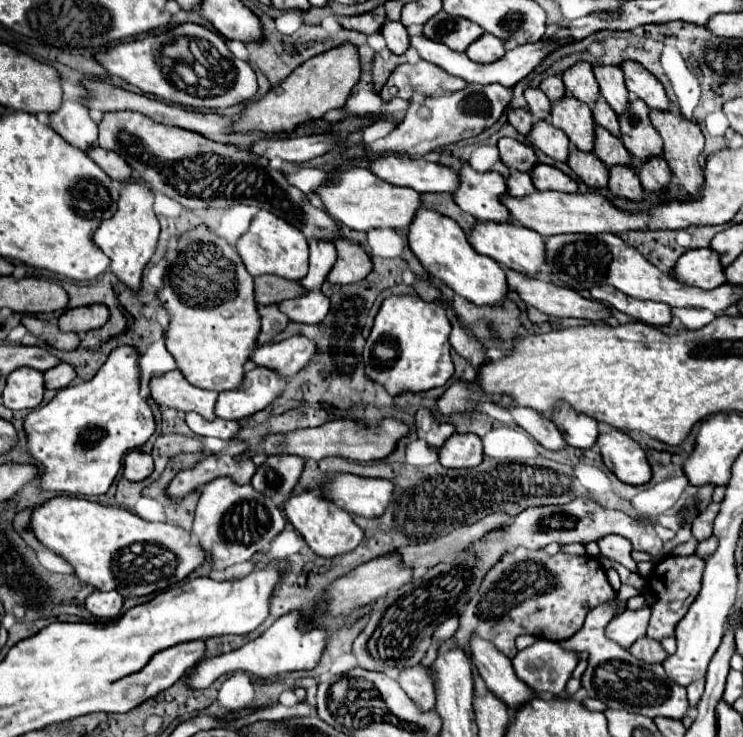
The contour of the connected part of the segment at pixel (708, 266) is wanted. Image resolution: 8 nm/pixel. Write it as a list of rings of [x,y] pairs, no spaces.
[[[699,248],[685,252],[671,272],[679,282],[697,288],[717,288],[727,282],[725,266],[719,262],[719,254],[711,248]]]

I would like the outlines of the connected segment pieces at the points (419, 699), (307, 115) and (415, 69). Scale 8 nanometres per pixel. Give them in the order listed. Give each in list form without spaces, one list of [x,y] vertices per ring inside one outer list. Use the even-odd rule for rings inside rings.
[[[421,664],[403,670],[399,676],[399,684],[409,694],[409,698],[417,704],[419,710],[425,712],[435,706],[433,680],[431,680],[427,668],[423,668]]]
[[[337,46],[321,56],[313,56],[305,64],[297,66],[297,70],[293,70],[293,74],[289,74],[281,86],[273,86],[263,98],[249,102],[235,120],[233,132],[293,134],[297,126],[323,118],[329,110],[343,108],[359,76],[361,64],[357,62],[357,50],[353,50],[353,46]]]
[[[419,60],[417,64],[401,64],[393,70],[385,86],[381,88],[379,96],[389,102],[391,98],[399,96],[405,100],[411,100],[415,92],[421,92],[425,96],[437,96],[443,92],[453,92],[453,90],[463,90],[467,84],[457,78],[447,74],[443,68]]]

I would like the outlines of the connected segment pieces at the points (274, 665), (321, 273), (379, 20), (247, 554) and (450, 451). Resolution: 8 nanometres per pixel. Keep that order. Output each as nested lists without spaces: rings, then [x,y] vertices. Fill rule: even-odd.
[[[287,614],[285,618],[279,618],[271,628],[267,628],[259,638],[247,642],[245,646],[197,664],[197,668],[189,676],[187,684],[191,688],[207,688],[219,676],[229,674],[233,670],[251,672],[251,674],[257,674],[261,678],[269,678],[269,676],[281,674],[281,672],[293,672],[293,670],[311,670],[317,666],[317,662],[325,650],[325,640],[327,640],[325,630],[305,626],[303,618],[299,614]]]
[[[309,242],[309,272],[305,278],[299,280],[299,286],[305,292],[321,290],[321,284],[325,282],[333,262],[337,258],[333,242]]]
[[[379,6],[375,8],[373,12],[367,12],[367,14],[361,14],[361,16],[353,16],[353,18],[347,18],[347,16],[335,16],[337,22],[347,28],[347,30],[357,30],[365,36],[369,34],[377,34],[383,24],[387,22],[387,16],[385,16],[385,8]]]
[[[217,478],[203,486],[195,512],[193,534],[199,538],[203,550],[213,556],[213,570],[225,570],[237,562],[251,560],[261,552],[281,530],[285,518],[279,506],[257,492],[251,484],[237,484],[233,478]]]
[[[451,434],[439,448],[439,462],[445,468],[471,468],[483,460],[483,444],[477,434]]]

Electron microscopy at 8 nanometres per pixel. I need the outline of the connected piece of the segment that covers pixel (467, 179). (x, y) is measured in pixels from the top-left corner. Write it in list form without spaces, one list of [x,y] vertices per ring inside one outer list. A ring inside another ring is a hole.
[[[469,164],[459,170],[459,188],[451,192],[455,204],[475,216],[477,220],[509,222],[509,212],[505,212],[497,194],[505,194],[505,178],[497,172],[477,172]]]

